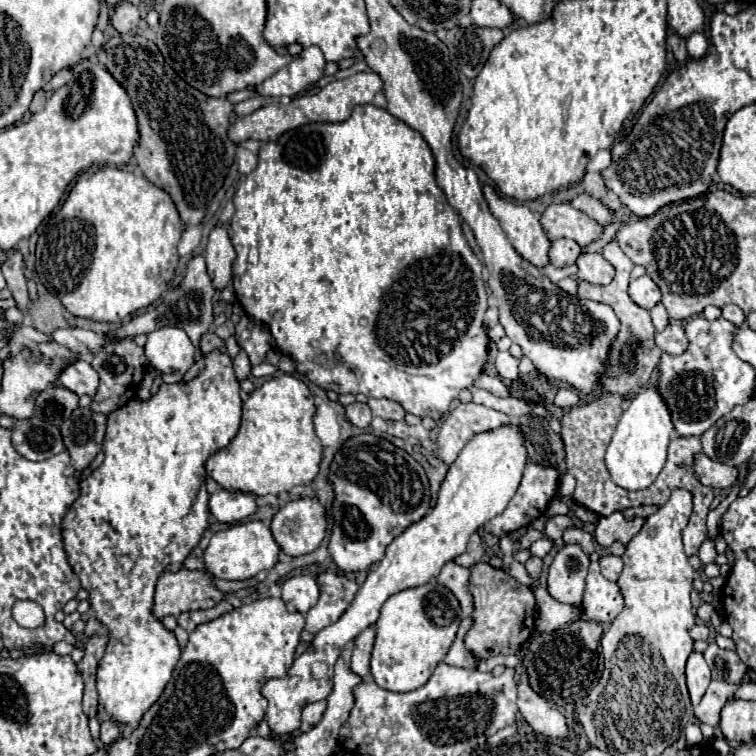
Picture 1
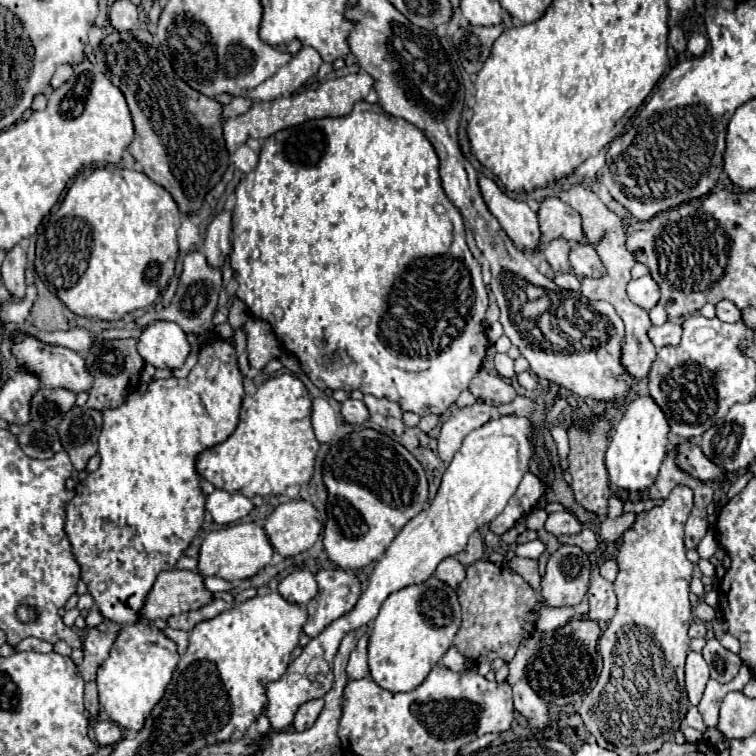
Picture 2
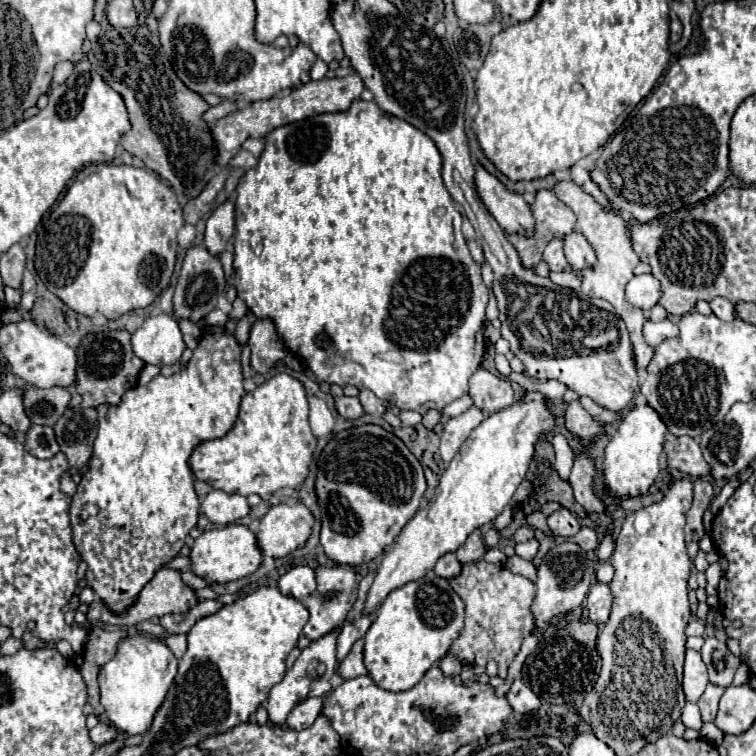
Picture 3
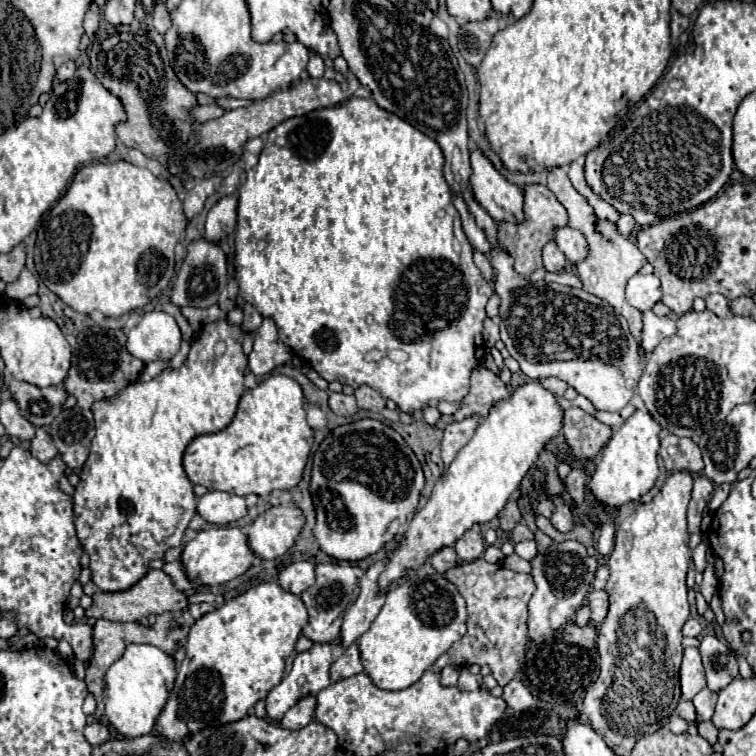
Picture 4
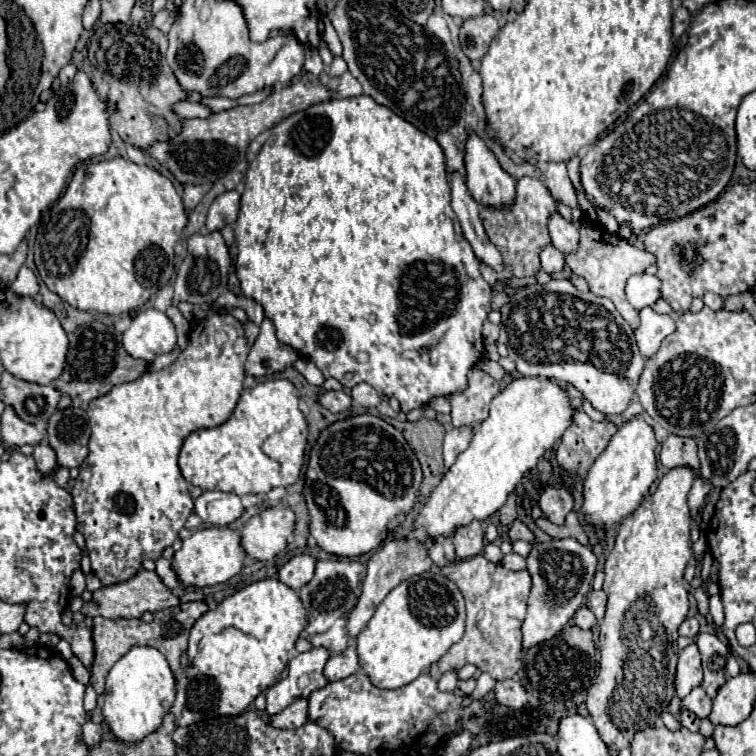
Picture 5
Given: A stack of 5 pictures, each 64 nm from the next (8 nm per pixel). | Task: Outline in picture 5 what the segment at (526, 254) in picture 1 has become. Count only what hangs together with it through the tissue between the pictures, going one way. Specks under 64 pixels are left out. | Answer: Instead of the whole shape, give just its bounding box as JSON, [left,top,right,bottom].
[466,132,514,206]

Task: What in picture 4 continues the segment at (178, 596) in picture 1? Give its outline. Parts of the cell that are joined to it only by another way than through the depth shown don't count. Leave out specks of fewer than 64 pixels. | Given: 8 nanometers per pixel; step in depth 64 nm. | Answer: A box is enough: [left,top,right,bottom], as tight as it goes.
[86,570,188,622]

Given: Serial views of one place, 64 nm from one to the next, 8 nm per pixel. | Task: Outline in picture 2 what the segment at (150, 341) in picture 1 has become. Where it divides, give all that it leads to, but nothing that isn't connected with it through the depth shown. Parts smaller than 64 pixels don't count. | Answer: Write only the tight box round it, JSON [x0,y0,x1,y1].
[138,320,190,368]

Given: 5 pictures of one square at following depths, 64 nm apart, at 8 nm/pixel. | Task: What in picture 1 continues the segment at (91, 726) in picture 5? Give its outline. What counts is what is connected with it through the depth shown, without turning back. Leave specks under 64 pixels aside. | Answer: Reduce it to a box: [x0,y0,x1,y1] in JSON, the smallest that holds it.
[100,720,120,746]

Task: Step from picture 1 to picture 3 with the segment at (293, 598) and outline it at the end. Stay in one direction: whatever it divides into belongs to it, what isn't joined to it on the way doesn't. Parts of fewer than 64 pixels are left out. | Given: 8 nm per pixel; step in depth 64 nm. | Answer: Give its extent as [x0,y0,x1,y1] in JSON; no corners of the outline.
[278,566,316,600]

